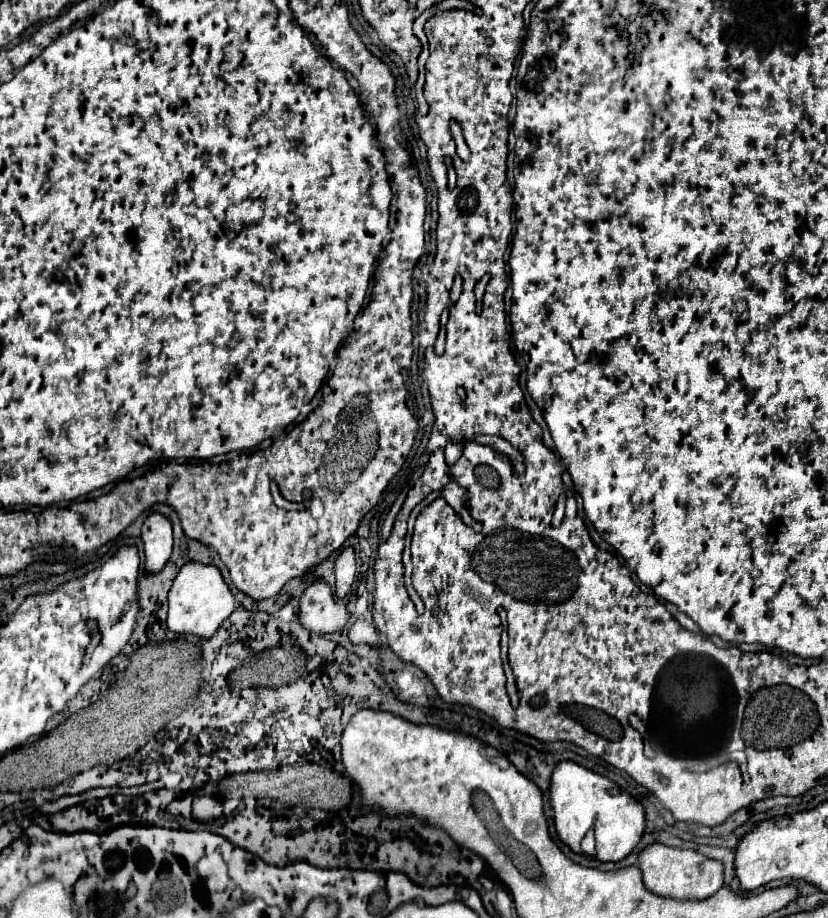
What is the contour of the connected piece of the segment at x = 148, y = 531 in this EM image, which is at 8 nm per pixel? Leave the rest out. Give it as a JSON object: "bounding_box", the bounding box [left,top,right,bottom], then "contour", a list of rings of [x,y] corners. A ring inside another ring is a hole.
{"bounding_box":[141,512,173,572],"contour":[[[153,512],[145,518],[141,528],[141,540],[145,546],[145,570],[159,572],[171,556],[173,530],[167,516]]]}

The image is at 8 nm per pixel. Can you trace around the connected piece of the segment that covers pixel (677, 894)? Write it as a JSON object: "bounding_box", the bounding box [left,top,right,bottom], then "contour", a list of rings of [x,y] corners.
{"bounding_box":[637,844,723,900],"contour":[[[651,844],[637,856],[637,866],[643,874],[643,884],[657,896],[675,900],[703,900],[715,894],[723,886],[723,864],[701,856],[693,850],[669,848],[663,844]]]}

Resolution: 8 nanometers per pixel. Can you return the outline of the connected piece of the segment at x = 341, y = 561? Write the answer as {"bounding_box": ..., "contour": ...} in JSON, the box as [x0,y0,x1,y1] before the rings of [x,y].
{"bounding_box":[333,546,355,598],"contour":[[[345,546],[341,550],[341,554],[335,560],[335,568],[333,570],[335,570],[335,576],[337,576],[335,594],[339,598],[343,598],[349,592],[349,588],[351,588],[351,584],[355,580],[355,552],[353,552],[351,546]]]}

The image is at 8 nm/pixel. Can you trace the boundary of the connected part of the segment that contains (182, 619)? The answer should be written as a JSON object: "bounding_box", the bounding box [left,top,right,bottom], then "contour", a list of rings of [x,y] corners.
{"bounding_box":[167,562,235,638],"contour":[[[185,562],[179,570],[173,586],[169,590],[169,616],[167,626],[173,632],[189,632],[203,638],[209,638],[217,632],[223,620],[235,610],[233,594],[223,582],[223,576],[217,566],[213,564],[199,564],[199,562]]]}

